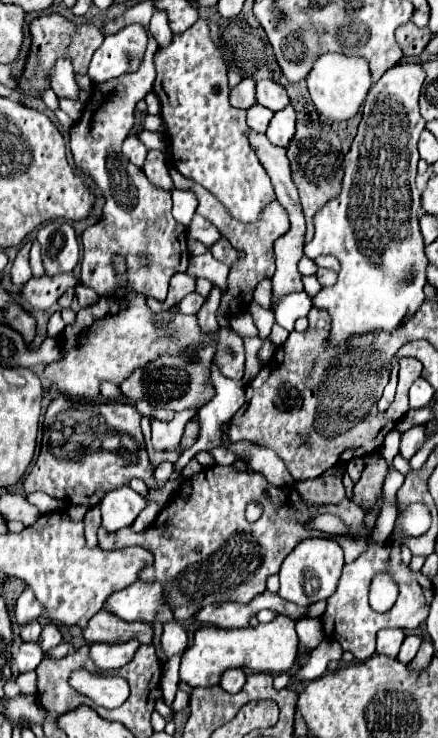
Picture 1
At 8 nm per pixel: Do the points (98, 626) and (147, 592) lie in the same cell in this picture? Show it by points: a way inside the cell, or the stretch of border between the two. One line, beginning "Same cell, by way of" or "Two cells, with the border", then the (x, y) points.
Two cells, with the border (104, 610), (110, 611), (113, 615), (116, 615), (117, 617), (123, 619), (123, 621), (143, 622), (152, 624)

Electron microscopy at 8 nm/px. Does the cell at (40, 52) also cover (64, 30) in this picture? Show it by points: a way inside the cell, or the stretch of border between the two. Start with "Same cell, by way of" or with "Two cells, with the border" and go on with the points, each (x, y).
Same cell, by way of (50, 47), (55, 32)

